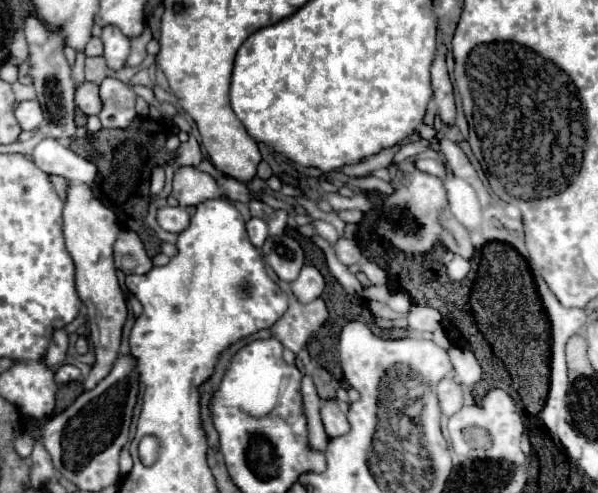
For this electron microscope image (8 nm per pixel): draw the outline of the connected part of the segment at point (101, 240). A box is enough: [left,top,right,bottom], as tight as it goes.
[63,183,127,389]

